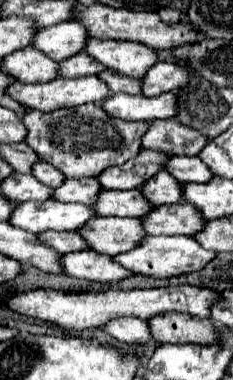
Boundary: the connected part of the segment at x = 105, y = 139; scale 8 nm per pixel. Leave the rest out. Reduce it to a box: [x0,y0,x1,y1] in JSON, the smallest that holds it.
[24,104,150,178]

